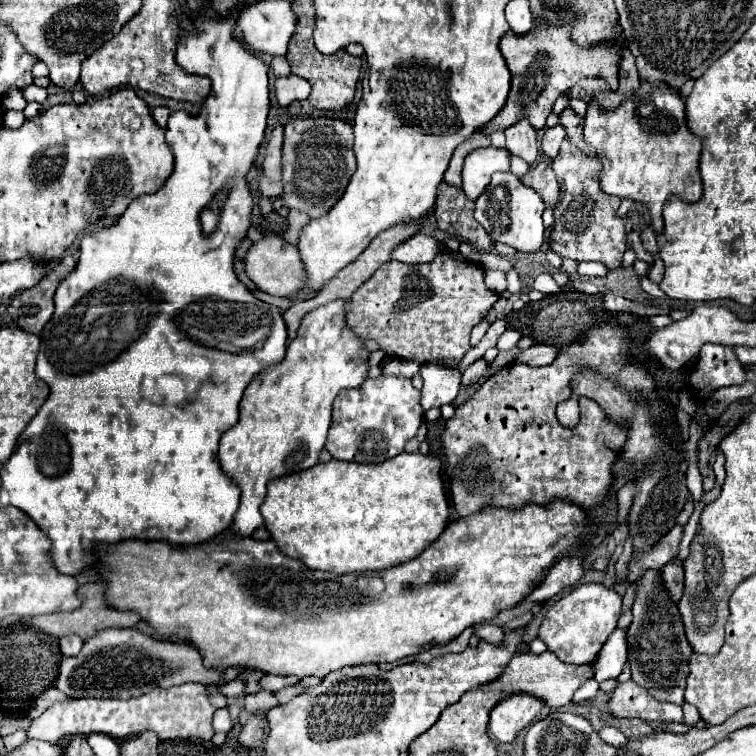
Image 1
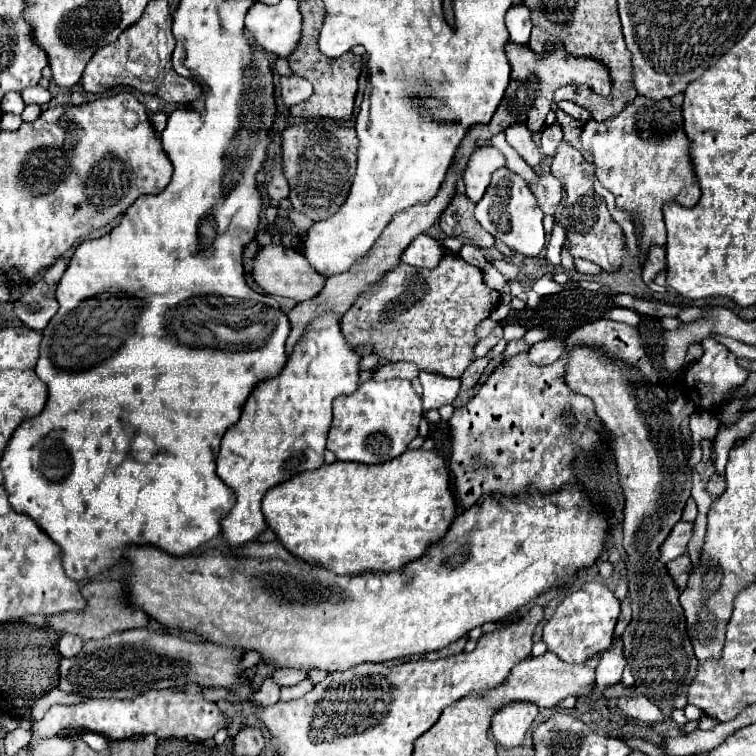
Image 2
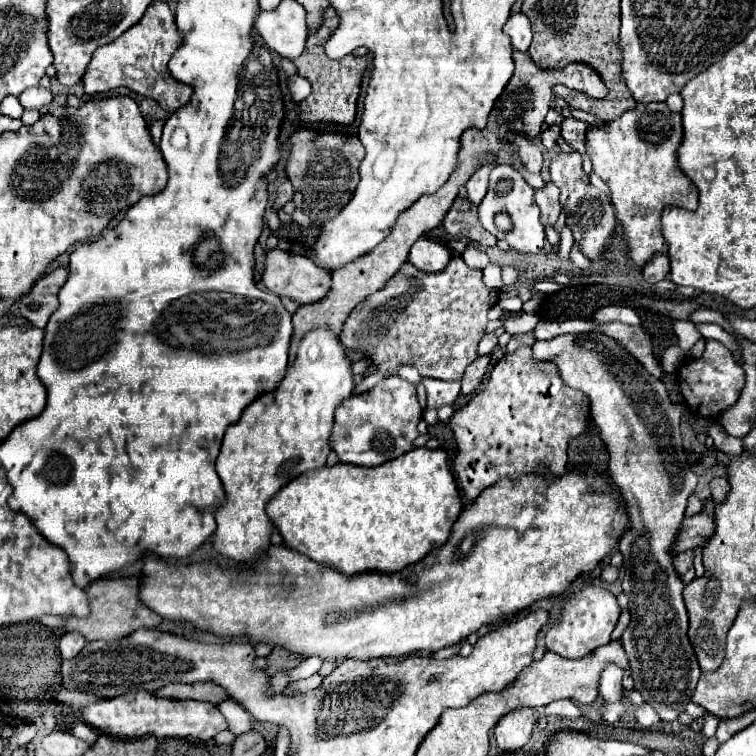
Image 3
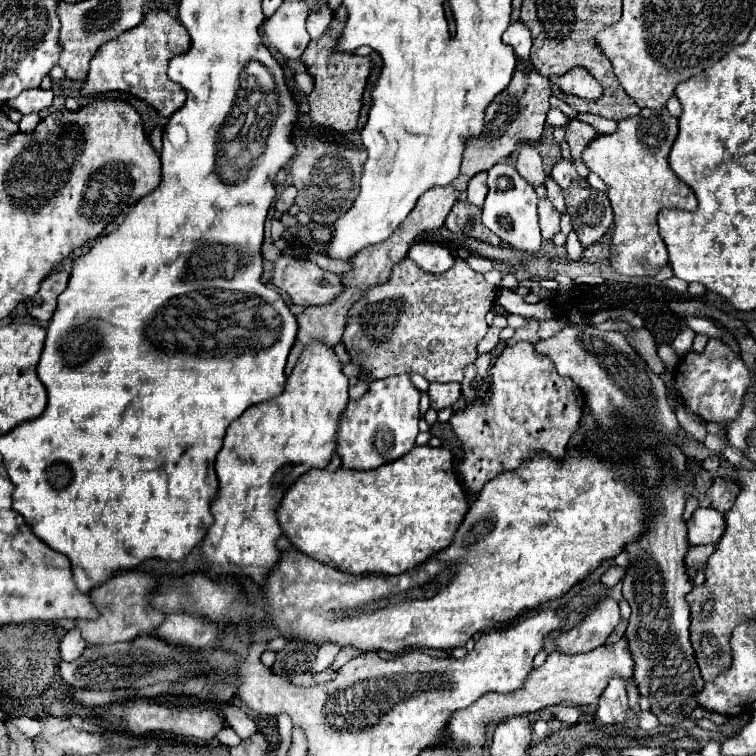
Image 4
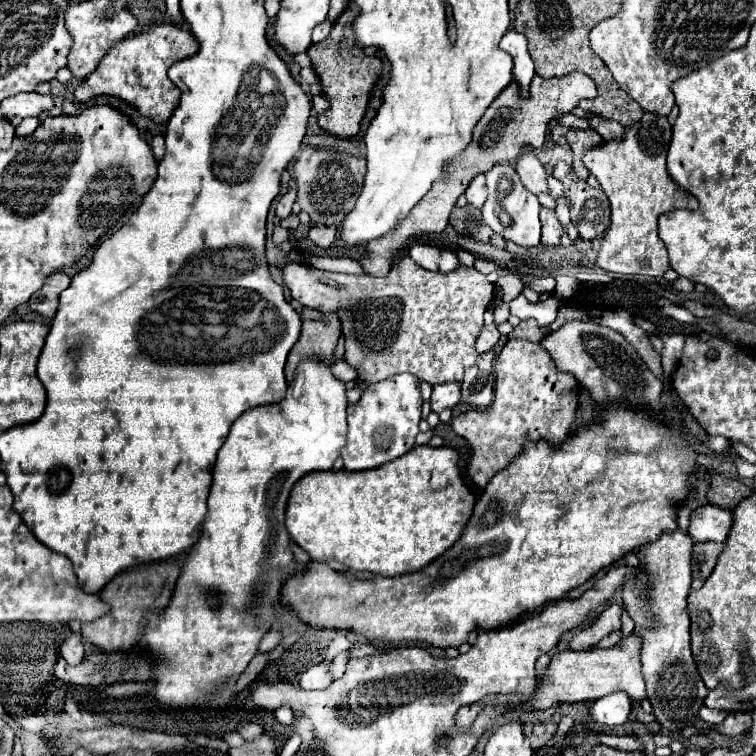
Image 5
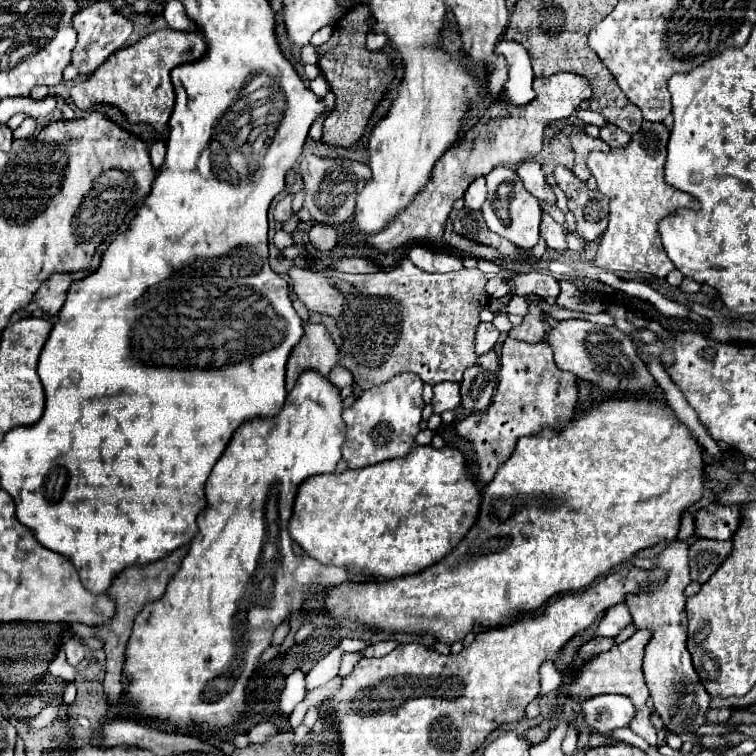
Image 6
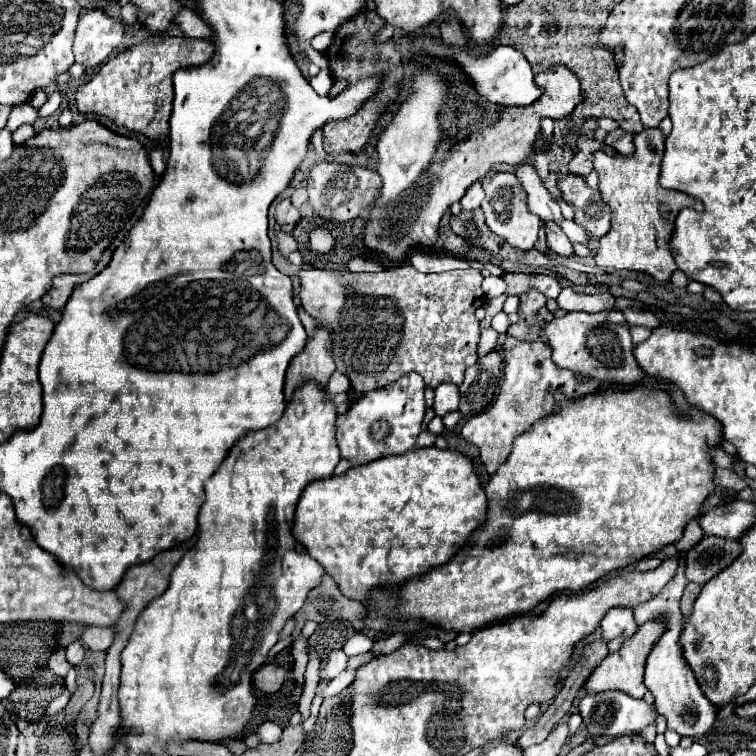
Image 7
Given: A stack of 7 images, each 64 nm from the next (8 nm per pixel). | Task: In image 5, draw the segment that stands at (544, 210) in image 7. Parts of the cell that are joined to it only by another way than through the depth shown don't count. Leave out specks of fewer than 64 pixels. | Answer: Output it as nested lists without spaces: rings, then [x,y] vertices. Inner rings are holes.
[[[528,150],[524,154],[520,154],[518,162],[516,162],[516,172],[522,180],[522,184],[534,192],[534,194],[540,194],[540,192],[548,192],[548,184],[546,184],[546,170],[544,166],[540,164],[536,152]]]

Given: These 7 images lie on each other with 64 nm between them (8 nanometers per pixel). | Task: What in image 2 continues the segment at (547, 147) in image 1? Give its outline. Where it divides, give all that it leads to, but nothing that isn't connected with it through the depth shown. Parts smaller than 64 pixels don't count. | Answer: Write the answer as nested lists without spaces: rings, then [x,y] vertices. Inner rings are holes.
[[[556,122],[556,124],[552,124],[552,126],[546,126],[544,128],[544,132],[542,132],[542,140],[540,140],[540,148],[542,148],[542,152],[546,154],[546,156],[554,156],[556,154],[556,148],[560,146],[560,142],[562,142],[562,128],[560,128],[560,124]]]

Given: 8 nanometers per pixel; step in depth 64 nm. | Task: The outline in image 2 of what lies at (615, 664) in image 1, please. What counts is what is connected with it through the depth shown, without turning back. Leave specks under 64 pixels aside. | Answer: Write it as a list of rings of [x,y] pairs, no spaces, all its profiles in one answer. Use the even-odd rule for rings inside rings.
[[[614,638],[614,642],[600,654],[600,664],[596,668],[596,686],[604,688],[620,682],[624,666],[624,646],[620,644],[620,638]]]

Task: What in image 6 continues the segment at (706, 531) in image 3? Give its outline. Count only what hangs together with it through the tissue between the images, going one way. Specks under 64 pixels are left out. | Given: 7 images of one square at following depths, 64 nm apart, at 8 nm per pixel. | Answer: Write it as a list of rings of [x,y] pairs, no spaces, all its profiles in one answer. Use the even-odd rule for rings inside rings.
[[[710,504],[694,514],[696,538],[710,540],[730,540],[740,524],[740,506],[720,506]],[[712,510],[712,512],[706,512]]]

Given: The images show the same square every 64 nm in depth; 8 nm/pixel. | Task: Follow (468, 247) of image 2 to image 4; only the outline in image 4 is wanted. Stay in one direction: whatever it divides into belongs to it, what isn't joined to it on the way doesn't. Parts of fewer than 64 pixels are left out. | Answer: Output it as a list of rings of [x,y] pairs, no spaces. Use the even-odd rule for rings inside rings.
[[[468,254],[468,258],[466,258],[466,262],[468,262],[468,266],[470,268],[474,268],[474,270],[478,270],[478,272],[488,272],[490,268],[492,268],[492,262],[488,260],[488,258],[482,258],[482,256],[478,256],[478,254]]]

